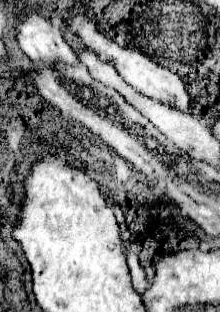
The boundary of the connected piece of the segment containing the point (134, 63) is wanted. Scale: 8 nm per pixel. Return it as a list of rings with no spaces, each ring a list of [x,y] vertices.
[[[82,17],[80,23],[70,25],[70,33],[66,33],[66,39],[70,39],[72,33],[76,33],[86,47],[98,51],[98,53],[100,53],[100,59],[112,63],[112,65],[118,69],[118,73],[124,77],[124,81],[126,81],[128,85],[132,85],[136,91],[140,91],[142,95],[146,95],[146,97],[150,97],[150,99],[154,99],[154,101],[160,101],[160,103],[164,103],[164,105],[176,107],[176,109],[180,109],[180,111],[186,111],[186,113],[190,111],[190,107],[192,107],[190,95],[186,93],[184,83],[182,83],[182,79],[180,79],[176,73],[172,73],[172,71],[168,71],[166,67],[154,63],[148,55],[144,55],[144,53],[140,53],[140,51],[136,51],[136,49],[126,49],[126,47],[116,45],[116,43],[110,41],[104,33],[100,33],[98,27],[96,27],[88,17]]]

